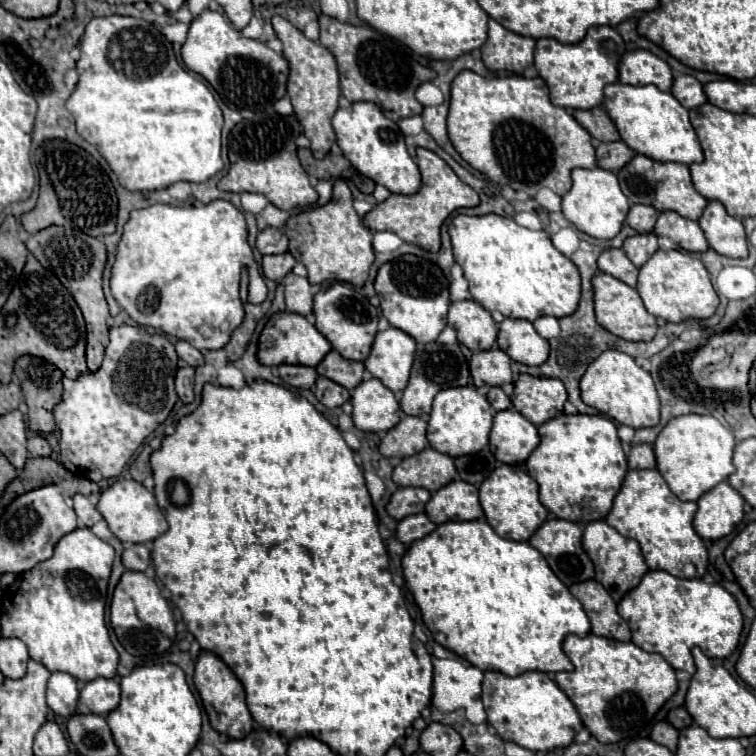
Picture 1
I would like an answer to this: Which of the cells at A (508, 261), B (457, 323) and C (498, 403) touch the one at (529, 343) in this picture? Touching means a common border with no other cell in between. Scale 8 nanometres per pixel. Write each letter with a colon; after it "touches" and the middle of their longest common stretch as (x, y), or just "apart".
A: touches (519, 318)
B: touches (497, 335)
C: apart

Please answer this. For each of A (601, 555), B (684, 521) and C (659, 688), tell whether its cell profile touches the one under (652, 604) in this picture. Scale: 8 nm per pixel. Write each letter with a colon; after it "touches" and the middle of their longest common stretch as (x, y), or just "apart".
A: touches (634, 587)
B: touches (668, 573)
C: touches (656, 653)

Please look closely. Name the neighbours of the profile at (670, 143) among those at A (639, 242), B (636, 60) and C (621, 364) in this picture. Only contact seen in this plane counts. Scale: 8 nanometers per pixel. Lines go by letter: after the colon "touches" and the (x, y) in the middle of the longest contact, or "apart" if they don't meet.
A: apart
B: touches (644, 84)
C: apart

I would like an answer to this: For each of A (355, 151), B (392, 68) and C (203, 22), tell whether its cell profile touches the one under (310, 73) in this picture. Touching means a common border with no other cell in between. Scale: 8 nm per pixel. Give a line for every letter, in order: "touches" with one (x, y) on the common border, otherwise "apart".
A: touches (333, 127)
B: touches (336, 63)
C: touches (288, 74)

